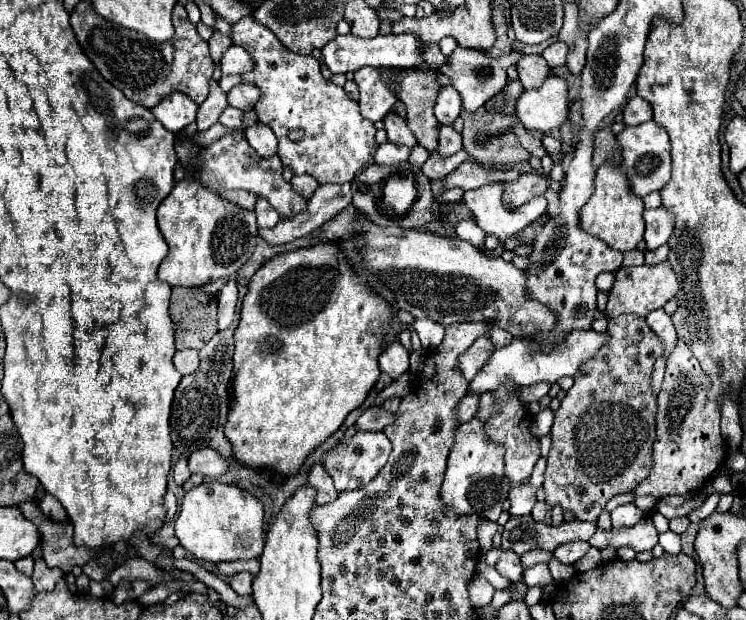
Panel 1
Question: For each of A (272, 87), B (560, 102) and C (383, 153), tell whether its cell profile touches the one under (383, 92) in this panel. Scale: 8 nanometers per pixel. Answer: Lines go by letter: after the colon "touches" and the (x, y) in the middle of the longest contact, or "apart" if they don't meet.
A: touches (363, 115)
B: apart
C: apart

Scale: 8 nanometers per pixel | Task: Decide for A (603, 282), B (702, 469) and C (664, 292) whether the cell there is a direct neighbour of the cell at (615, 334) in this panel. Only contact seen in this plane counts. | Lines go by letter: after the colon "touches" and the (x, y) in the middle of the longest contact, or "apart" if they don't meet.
A: apart
B: touches (652, 444)
C: touches (627, 313)

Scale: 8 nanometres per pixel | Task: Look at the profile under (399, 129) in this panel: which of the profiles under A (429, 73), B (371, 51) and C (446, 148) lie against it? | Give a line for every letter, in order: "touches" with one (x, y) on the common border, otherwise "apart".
A: touches (411, 131)
B: apart
C: apart

